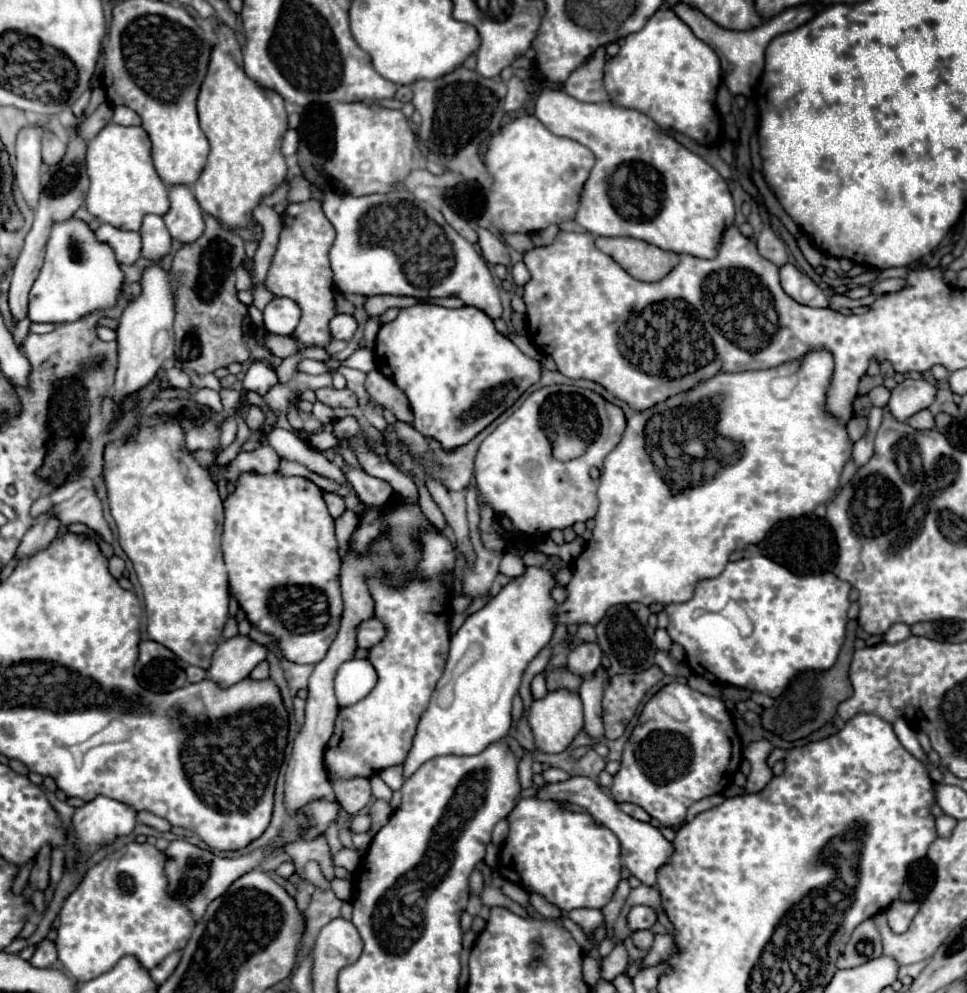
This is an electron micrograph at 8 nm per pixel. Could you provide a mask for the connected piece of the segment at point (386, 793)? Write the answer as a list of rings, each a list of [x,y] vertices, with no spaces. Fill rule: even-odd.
[[[373,774],[371,778],[371,792],[377,800],[385,800],[385,802],[391,802],[391,796],[393,796],[393,790],[379,778],[379,774]]]

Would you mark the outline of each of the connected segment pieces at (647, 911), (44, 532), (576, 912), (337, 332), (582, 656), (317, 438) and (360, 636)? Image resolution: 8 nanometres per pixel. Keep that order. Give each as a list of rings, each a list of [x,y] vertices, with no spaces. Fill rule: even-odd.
[[[633,906],[629,912],[629,928],[633,932],[651,928],[655,922],[657,922],[657,912],[651,906]]]
[[[49,512],[37,516],[35,524],[27,530],[27,534],[23,536],[19,548],[17,548],[17,558],[27,558],[43,548],[47,548],[51,544],[51,540],[57,536],[59,532],[57,524],[57,516],[49,516]]]
[[[573,908],[567,912],[567,916],[579,924],[583,928],[583,932],[591,932],[597,930],[603,922],[603,914],[601,910],[591,910],[591,908]]]
[[[337,314],[331,320],[331,336],[337,340],[351,340],[357,330],[357,320],[349,314]]]
[[[581,642],[571,650],[567,658],[567,668],[575,674],[589,676],[601,666],[601,656],[603,652],[597,642]]]
[[[329,430],[311,434],[311,436],[307,438],[307,442],[309,442],[309,446],[313,446],[313,448],[317,448],[317,450],[327,450],[327,448],[333,448],[333,446],[339,444],[339,440],[337,440]]]
[[[371,618],[363,622],[357,630],[357,646],[359,648],[373,648],[373,644],[379,644],[385,636],[385,624],[381,620]]]

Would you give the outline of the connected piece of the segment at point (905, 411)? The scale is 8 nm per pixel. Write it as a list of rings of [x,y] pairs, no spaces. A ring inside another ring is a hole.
[[[905,378],[901,384],[893,388],[889,410],[897,420],[905,422],[909,416],[931,406],[935,394],[937,394],[937,386],[933,382],[925,378]]]

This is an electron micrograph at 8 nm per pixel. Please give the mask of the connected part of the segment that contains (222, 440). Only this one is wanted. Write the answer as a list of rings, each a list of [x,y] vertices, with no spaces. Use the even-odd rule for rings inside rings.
[[[229,416],[223,422],[223,430],[221,430],[221,436],[219,436],[219,446],[227,448],[235,440],[235,434],[237,434],[237,422],[235,422],[233,416]]]

